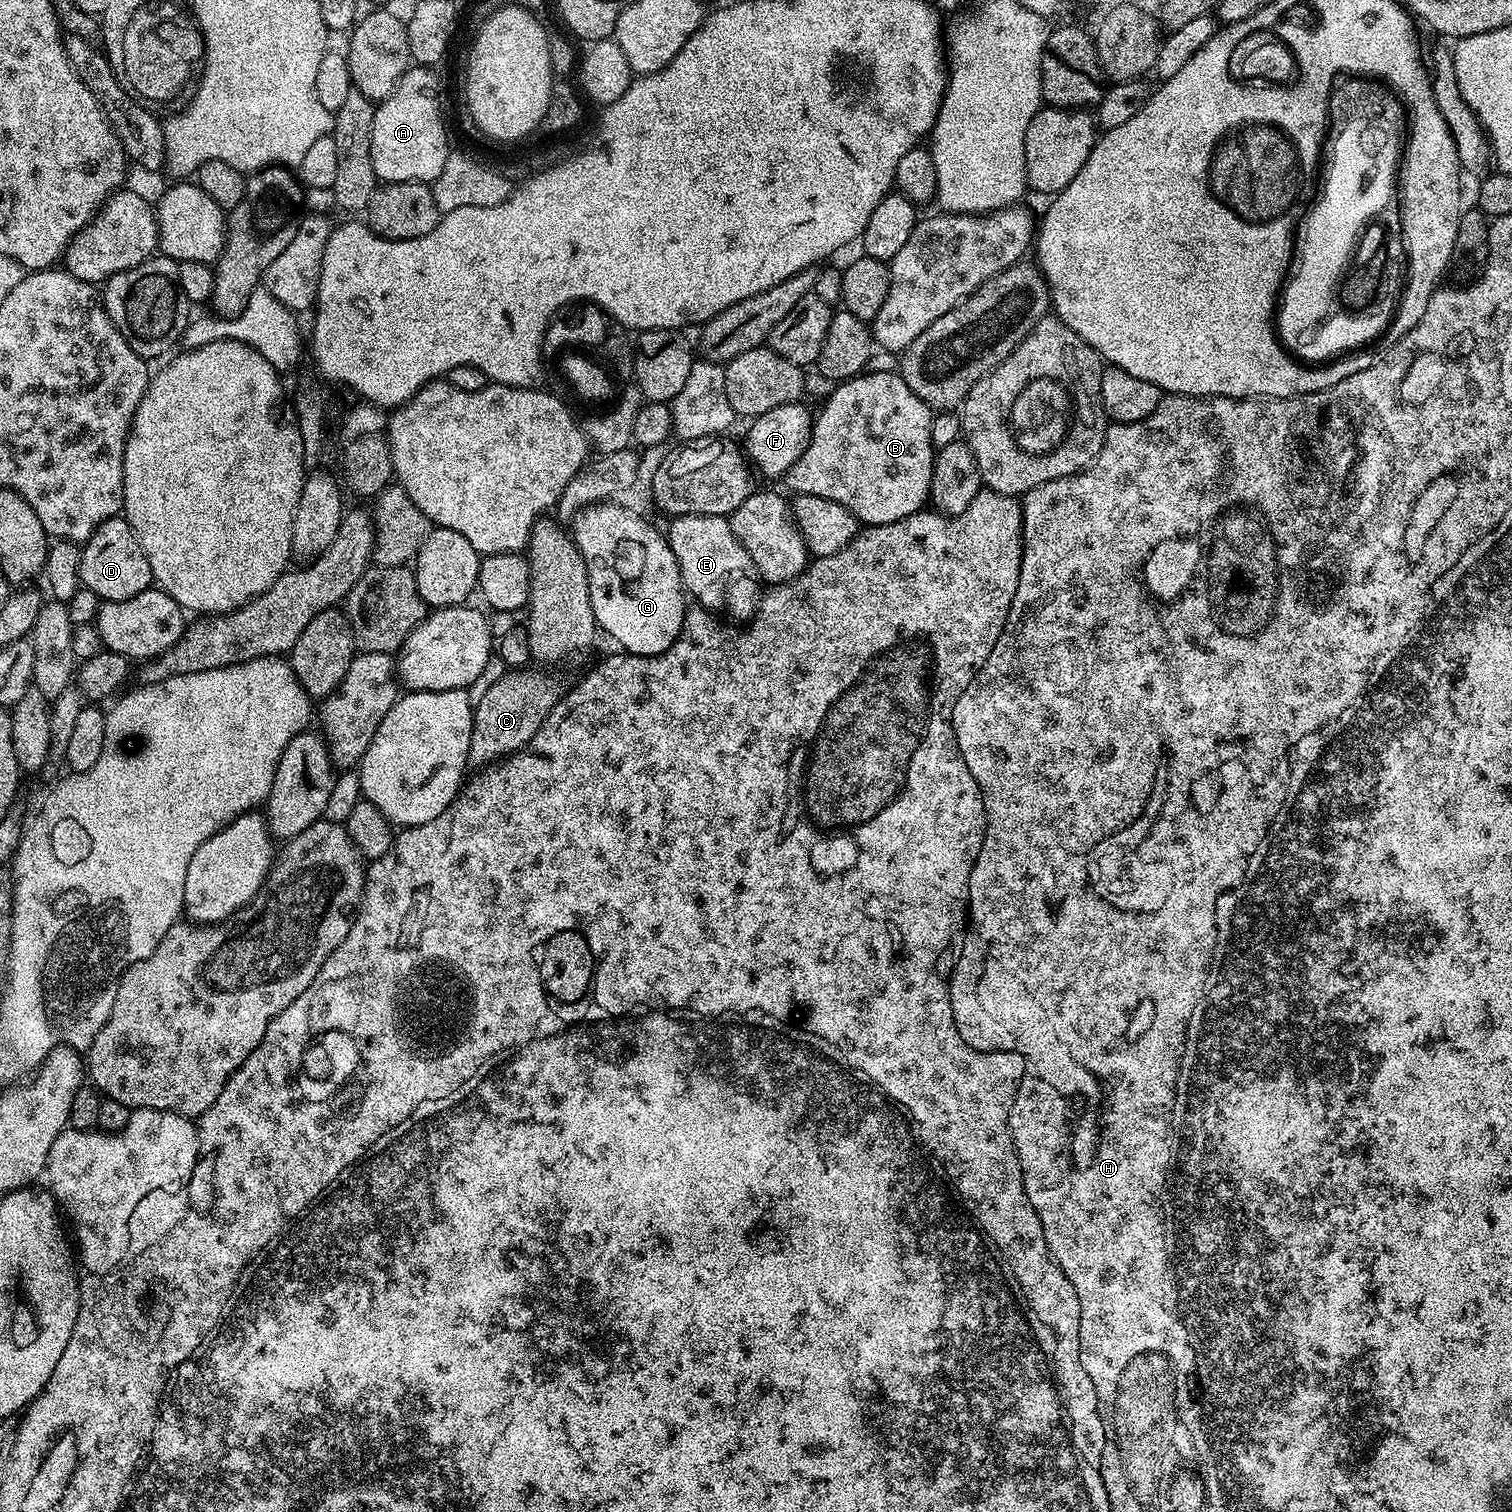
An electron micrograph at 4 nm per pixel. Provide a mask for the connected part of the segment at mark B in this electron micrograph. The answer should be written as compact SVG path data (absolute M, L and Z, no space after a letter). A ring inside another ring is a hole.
M895 371L870 372L853 376L835 385L828 401L815 413L812 436L804 452L786 473L786 481L793 493L817 496L846 506L865 525L898 522L910 514L921 511L929 503L930 478L934 449L930 426L934 415L904 379Z

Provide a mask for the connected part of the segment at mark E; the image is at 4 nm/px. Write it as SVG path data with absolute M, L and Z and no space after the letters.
M690 514L677 516L669 524L672 525L666 528L666 539L670 550L674 550L680 580L687 595L691 599L693 596L699 607L713 614L729 616L732 620L751 621L760 604L762 581L754 562L750 562L750 554L746 554L742 542L734 538L728 517Z

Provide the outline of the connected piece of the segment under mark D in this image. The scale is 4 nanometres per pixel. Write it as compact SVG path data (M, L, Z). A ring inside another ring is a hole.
M122 516L104 520L90 539L83 543L78 574L83 587L93 590L101 601L107 603L136 597L153 583L149 559L133 528Z

